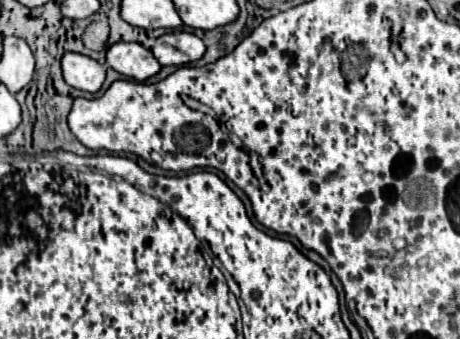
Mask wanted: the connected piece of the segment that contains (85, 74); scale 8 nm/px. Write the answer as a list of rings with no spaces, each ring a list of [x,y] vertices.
[[[74,52],[64,54],[62,72],[64,72],[64,80],[72,88],[92,92],[92,94],[102,88],[104,78],[106,78],[106,70],[102,64],[98,64],[96,60],[88,56],[74,54]]]

